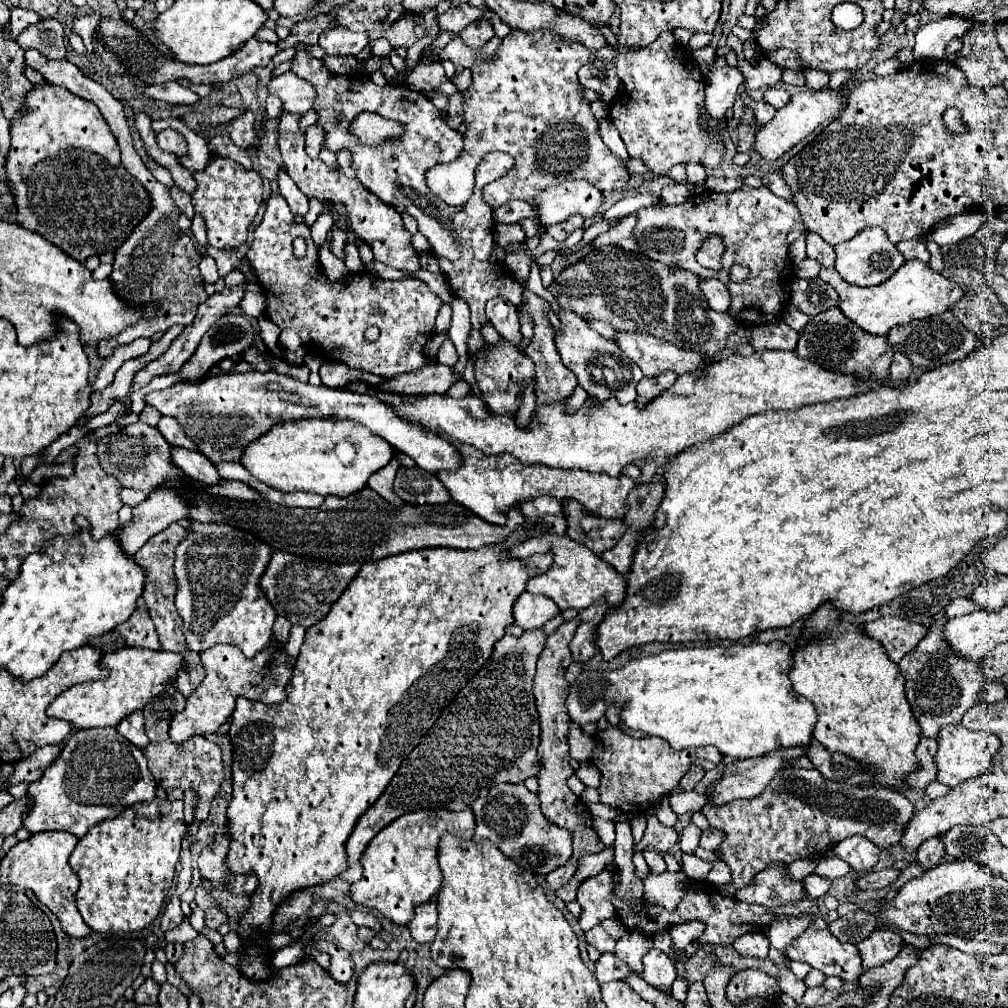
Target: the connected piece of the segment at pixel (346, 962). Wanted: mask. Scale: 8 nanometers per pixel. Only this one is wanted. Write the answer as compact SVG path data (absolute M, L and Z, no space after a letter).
M330 945L330 957L332 957L332 963L328 967L328 973L340 981L340 983L348 983L352 973L354 973L354 963L350 959L350 955L340 947L340 945Z

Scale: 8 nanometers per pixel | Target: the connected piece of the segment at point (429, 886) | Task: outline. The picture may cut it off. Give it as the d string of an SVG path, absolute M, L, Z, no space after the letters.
M422 809L412 811L392 821L380 831L362 855L364 875L350 889L350 897L366 907L378 909L396 925L406 925L414 917L414 909L434 899L442 885L442 873L436 861L436 849L446 835L462 837L464 841L474 837L476 821L472 809L448 811L448 809Z

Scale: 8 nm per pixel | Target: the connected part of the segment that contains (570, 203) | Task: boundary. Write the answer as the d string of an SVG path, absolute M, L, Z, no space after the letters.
M564 181L556 187L544 189L530 205L540 211L544 225L562 223L572 215L580 215L586 221L592 221L598 215L604 195L600 189L592 187L586 181Z

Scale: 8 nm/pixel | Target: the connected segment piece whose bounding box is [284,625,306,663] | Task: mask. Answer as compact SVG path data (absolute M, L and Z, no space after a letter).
M292 625L292 629L290 629L290 639L288 639L288 643L286 643L284 647L286 647L286 651L288 651L292 663L296 663L298 651L300 651L300 647L302 647L302 643L304 643L304 631L306 631L306 629L300 629L300 625Z

